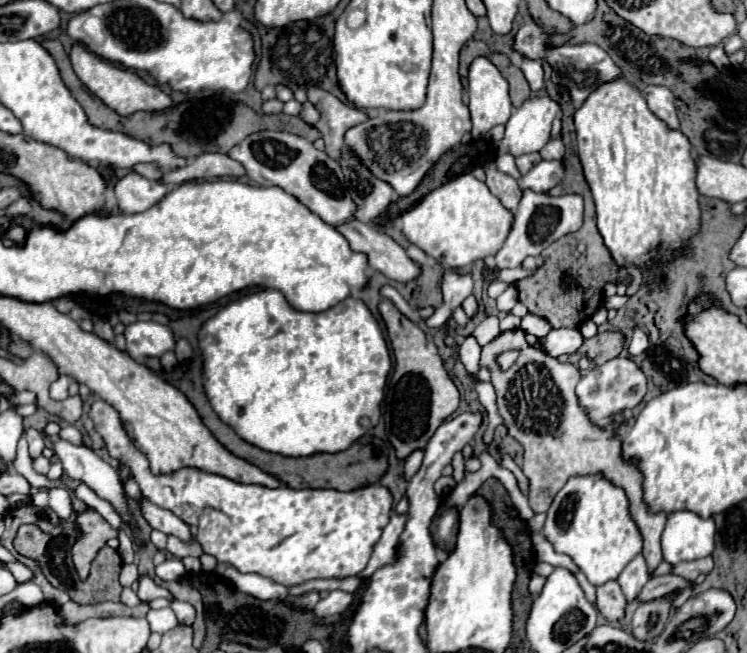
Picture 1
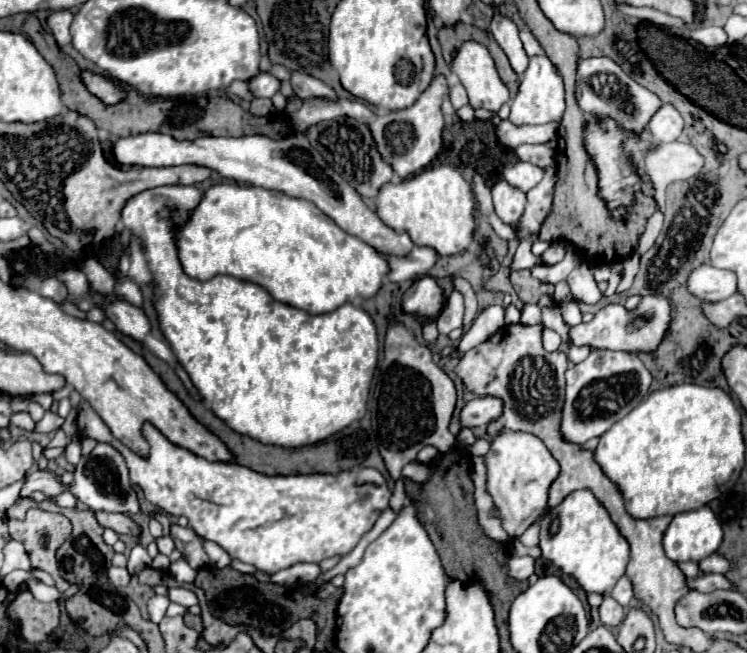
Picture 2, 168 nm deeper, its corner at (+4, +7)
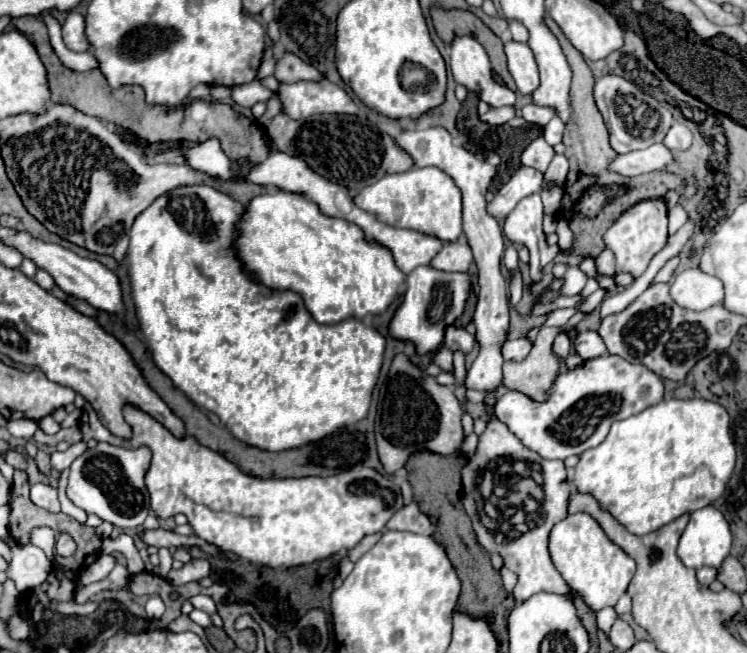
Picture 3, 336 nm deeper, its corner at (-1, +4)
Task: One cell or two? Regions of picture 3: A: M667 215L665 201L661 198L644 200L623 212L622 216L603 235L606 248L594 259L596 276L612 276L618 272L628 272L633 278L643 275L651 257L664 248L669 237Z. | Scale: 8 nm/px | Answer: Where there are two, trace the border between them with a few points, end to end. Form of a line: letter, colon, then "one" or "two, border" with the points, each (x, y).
A: two, border (606, 247), (614, 254), (616, 272)

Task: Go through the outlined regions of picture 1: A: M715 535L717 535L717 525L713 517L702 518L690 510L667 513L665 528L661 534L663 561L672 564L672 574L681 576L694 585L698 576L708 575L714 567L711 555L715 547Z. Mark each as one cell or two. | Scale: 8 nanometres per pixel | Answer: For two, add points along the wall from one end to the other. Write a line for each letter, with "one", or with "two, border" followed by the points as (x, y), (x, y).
A: two, border (710, 556), (706, 555), (703, 558), (682, 560), (672, 564)

